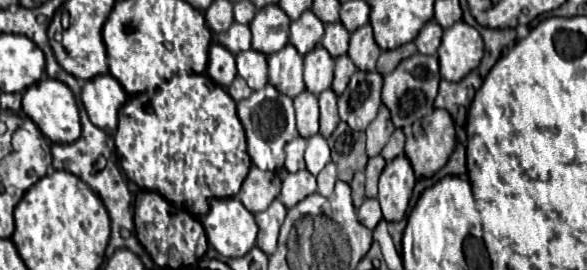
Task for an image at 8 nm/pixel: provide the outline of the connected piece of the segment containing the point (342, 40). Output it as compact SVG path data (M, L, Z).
M341 22L327 24L321 44L333 58L343 56L343 54L347 54L347 48L349 48L349 32L345 30L345 26Z

